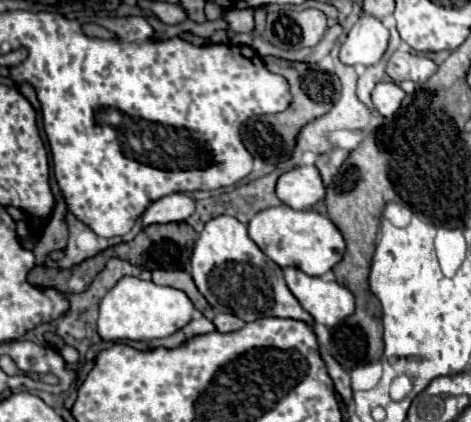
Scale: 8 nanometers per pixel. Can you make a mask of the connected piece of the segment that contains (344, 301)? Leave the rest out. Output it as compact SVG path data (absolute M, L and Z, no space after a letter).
M284 267L282 271L284 271L284 279L288 283L288 289L300 301L300 305L314 317L316 323L320 323L324 327L334 327L336 323L340 323L348 315L352 315L352 311L354 311L354 297L352 297L352 293L346 287L338 285L332 270L320 277L308 277L298 267Z

